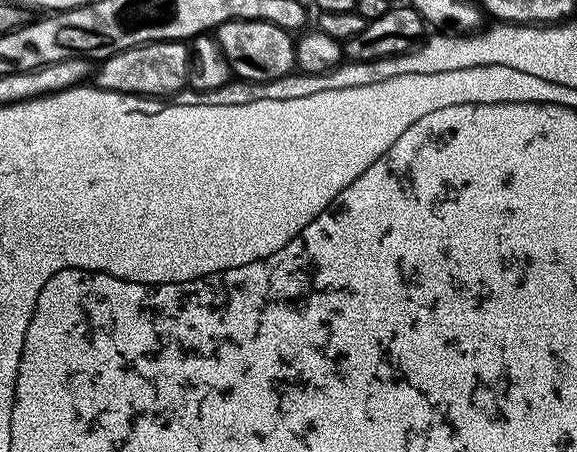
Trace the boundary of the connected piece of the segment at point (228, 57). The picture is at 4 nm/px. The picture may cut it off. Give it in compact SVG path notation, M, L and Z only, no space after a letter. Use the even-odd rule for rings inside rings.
M254 20L223 22L216 27L214 39L219 46L221 56L228 64L228 69L237 79L245 83L275 82L278 78L289 77L297 69L293 35L272 22Z

